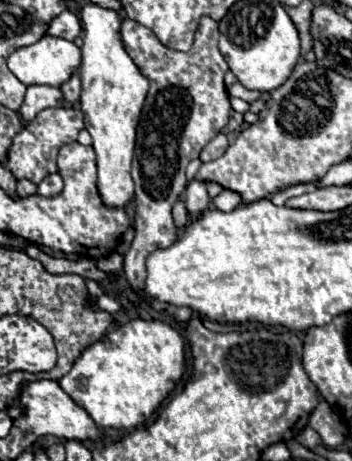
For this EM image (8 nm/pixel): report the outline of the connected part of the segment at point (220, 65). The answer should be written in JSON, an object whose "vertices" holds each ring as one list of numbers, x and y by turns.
{"vertices":[[204,16,190,52,176,52,166,48,146,26,130,18,122,20,124,48,150,82,132,162,132,178,136,186,136,236,124,256,124,276,138,298,142,298,146,282,146,256,150,256,154,248,168,248,178,238,170,212,188,186,184,176,188,162,198,158,200,150,228,124,228,114,232,110,224,86,228,64,218,50,218,36,218,22]]}

